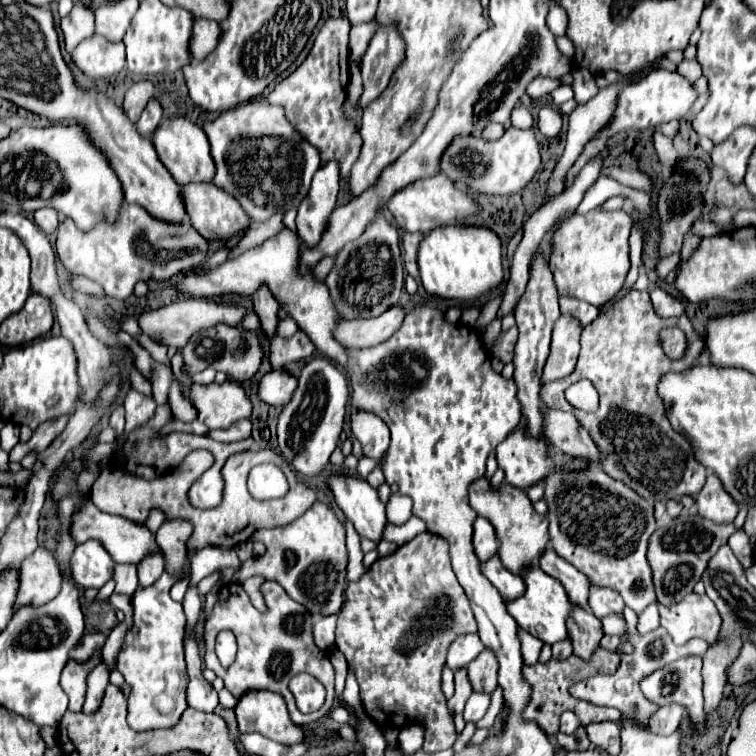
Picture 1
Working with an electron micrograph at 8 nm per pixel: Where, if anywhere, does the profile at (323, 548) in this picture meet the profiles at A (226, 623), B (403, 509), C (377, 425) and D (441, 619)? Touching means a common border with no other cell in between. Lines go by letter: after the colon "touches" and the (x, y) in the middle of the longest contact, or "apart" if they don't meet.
A: touches (291, 597)
B: apart
C: apart
D: touches (343, 598)

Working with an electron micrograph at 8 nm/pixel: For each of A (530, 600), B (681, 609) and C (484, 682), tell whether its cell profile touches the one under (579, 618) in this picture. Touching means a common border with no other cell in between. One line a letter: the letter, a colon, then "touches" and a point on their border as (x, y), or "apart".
A: touches (566, 621)
B: apart
C: apart

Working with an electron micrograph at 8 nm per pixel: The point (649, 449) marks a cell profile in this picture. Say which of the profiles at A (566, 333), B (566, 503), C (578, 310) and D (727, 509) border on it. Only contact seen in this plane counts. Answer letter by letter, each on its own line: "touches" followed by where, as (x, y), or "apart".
A: touches (575, 364)
B: touches (624, 483)
C: touches (592, 321)
D: touches (703, 486)

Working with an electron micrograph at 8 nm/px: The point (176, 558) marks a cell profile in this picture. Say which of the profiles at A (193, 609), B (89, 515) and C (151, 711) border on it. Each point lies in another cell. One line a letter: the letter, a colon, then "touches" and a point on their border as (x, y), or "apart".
A: apart
B: touches (157, 543)
C: touches (180, 569)

